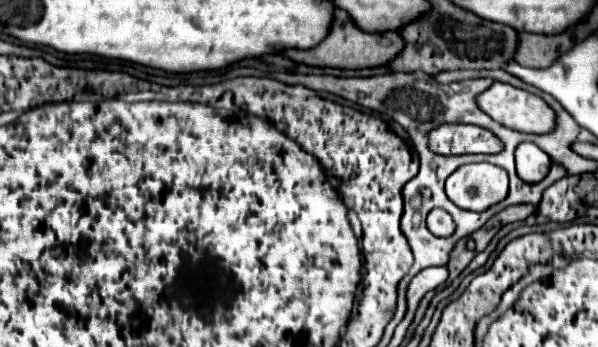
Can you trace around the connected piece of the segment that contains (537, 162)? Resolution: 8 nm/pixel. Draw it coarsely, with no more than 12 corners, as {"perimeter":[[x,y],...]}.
{"perimeter":[[533,142],[515,150],[517,174],[535,184],[551,168],[551,158]]}

